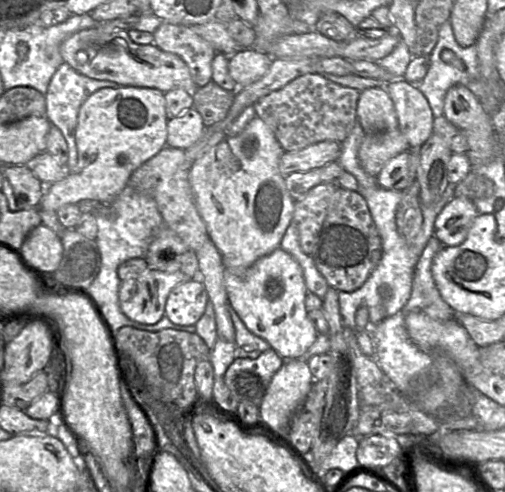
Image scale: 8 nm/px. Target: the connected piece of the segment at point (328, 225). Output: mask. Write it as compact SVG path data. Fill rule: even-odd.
M338 187L329 204L312 258L328 285L337 291L344 292L353 292L359 289L377 267L382 258L381 237L365 199L358 192Z

